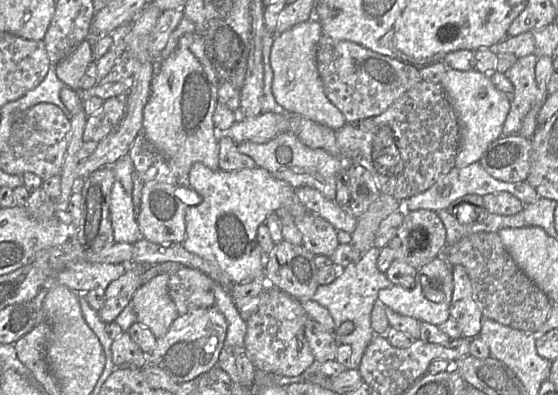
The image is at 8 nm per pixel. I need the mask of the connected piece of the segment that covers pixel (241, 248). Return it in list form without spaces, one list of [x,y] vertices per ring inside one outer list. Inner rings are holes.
[[[197,162],[190,168],[188,187],[201,195],[202,201],[198,205],[187,206],[183,247],[188,252],[215,263],[232,284],[249,282],[265,276],[265,255],[257,241],[258,227],[270,214],[283,210],[288,203],[292,202],[295,196],[293,186],[257,166],[229,172],[220,169],[212,170]]]

